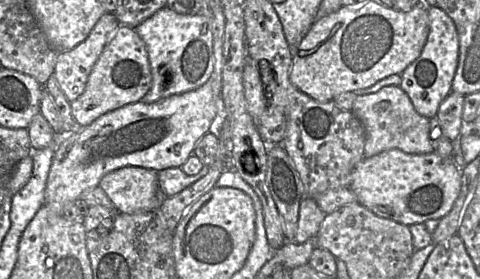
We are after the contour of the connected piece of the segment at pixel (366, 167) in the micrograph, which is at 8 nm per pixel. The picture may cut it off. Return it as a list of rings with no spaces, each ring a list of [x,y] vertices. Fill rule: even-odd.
[[[393,148],[363,158],[351,174],[349,188],[355,193],[357,202],[375,215],[410,226],[430,219],[441,219],[450,211],[460,192],[461,170],[452,157],[441,157],[435,152],[412,154]]]

